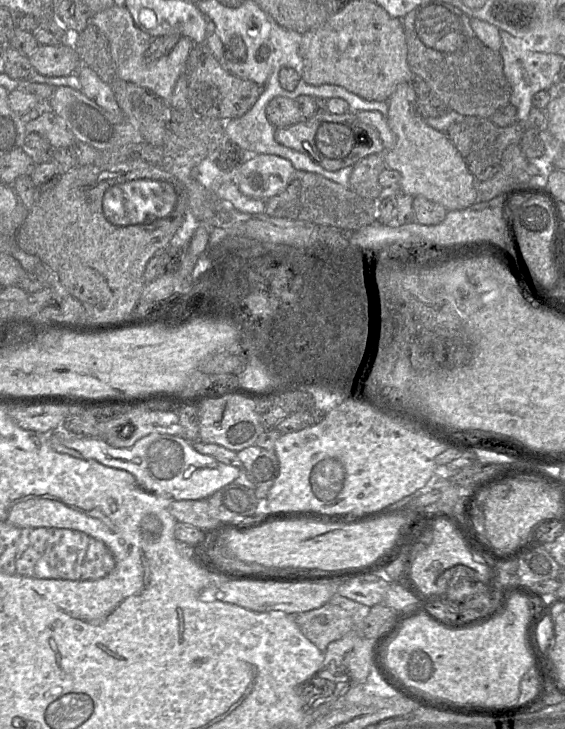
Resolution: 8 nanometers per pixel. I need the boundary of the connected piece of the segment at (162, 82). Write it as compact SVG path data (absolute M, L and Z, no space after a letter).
M111 6L100 12L93 13L90 23L95 25L107 38L111 57L114 63L115 76L148 89L163 100L170 101L178 78L185 74L188 55L193 47L193 41L181 37L173 49L153 63L146 63L144 54L154 40L152 36L140 30L125 6Z

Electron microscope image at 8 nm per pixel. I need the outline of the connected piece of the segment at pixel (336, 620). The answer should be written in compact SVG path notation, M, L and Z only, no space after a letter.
M331 603L292 616L303 635L323 653L331 642L354 629L351 613Z

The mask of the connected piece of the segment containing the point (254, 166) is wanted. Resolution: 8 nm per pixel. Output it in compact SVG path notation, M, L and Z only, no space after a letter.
M245 153L245 160L232 172L232 181L244 195L266 201L286 188L294 171L283 157Z

